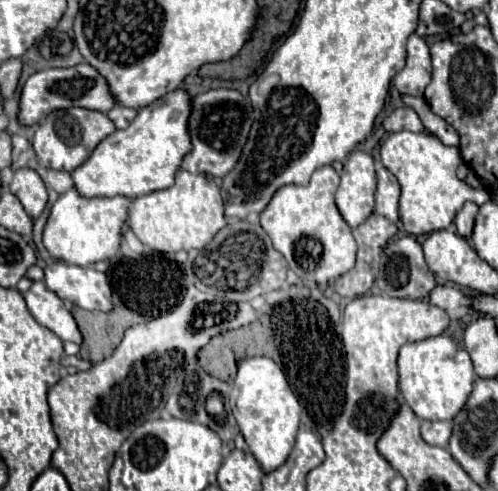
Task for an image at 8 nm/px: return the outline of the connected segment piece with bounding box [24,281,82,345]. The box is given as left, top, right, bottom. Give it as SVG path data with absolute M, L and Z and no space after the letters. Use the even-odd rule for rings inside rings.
M36 281L26 293L24 299L28 303L30 313L36 317L36 321L44 327L48 327L52 333L60 337L60 341L72 341L76 345L82 345L82 333L74 321L74 317L64 301L42 281Z

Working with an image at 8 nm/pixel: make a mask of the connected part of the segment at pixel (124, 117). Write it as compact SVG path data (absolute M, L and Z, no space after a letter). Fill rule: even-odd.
M116 105L114 109L108 111L108 117L114 121L116 129L126 129L130 125L130 121L134 121L136 117L136 109L130 109L130 107L124 107L124 105Z

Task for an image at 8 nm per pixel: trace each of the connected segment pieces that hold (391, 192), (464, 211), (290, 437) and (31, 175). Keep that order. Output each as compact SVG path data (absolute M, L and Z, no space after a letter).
M380 163L376 165L376 177L378 177L378 189L376 189L374 211L378 215L398 223L400 221L400 217L398 217L398 197L400 197L398 179Z
M466 201L464 207L458 211L454 223L458 227L458 233L462 237L470 237L472 235L472 227L474 227L474 217L478 213L478 205L474 201Z
M250 357L238 363L238 375L232 391L232 413L264 473L270 473L278 469L278 465L286 463L300 427L300 411L302 407L296 395L292 393L282 369L272 359Z
M28 167L18 169L14 173L10 191L20 199L20 203L24 205L26 213L32 219L38 219L38 215L44 211L44 207L48 203L48 193L46 193L44 181L40 179L40 175L34 169L28 169Z

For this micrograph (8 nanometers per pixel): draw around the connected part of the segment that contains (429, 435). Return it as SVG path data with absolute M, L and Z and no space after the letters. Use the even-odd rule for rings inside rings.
M422 421L422 439L428 445L448 447L448 439L452 435L450 421Z

